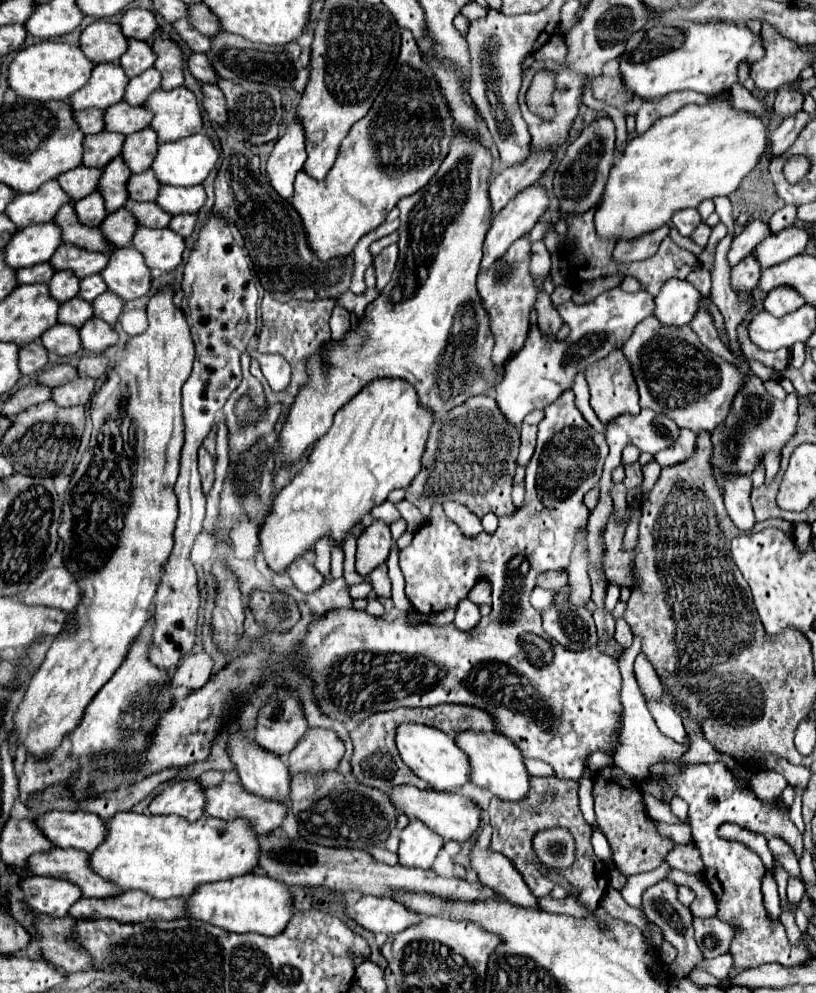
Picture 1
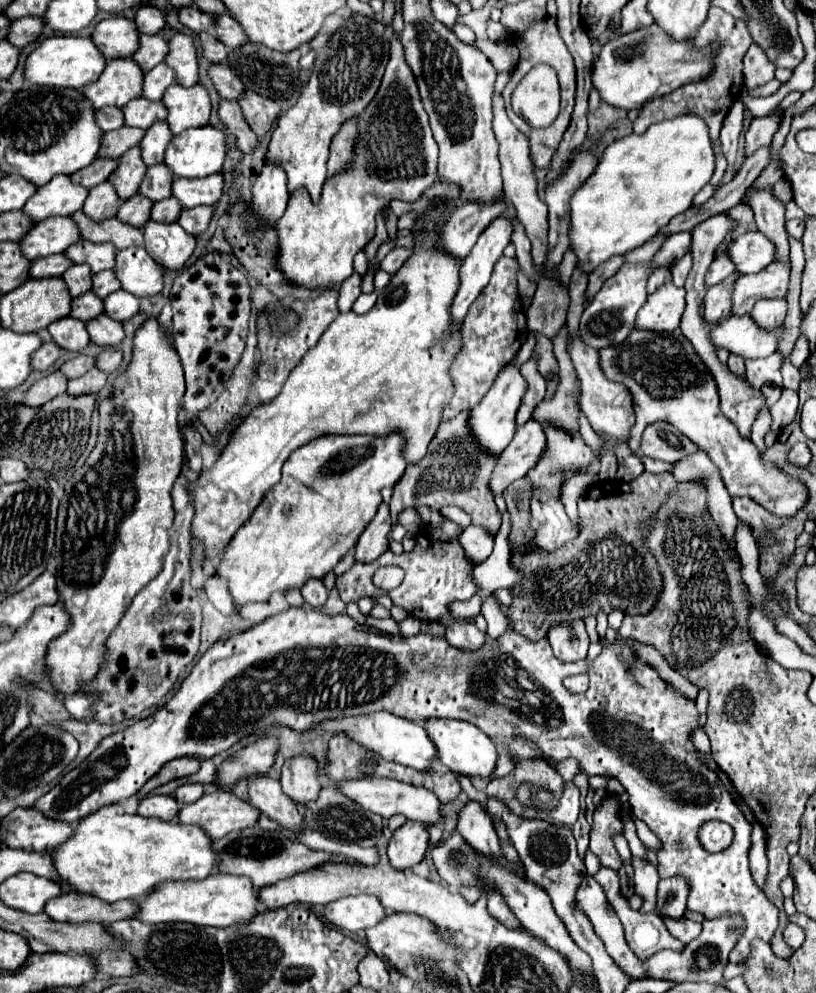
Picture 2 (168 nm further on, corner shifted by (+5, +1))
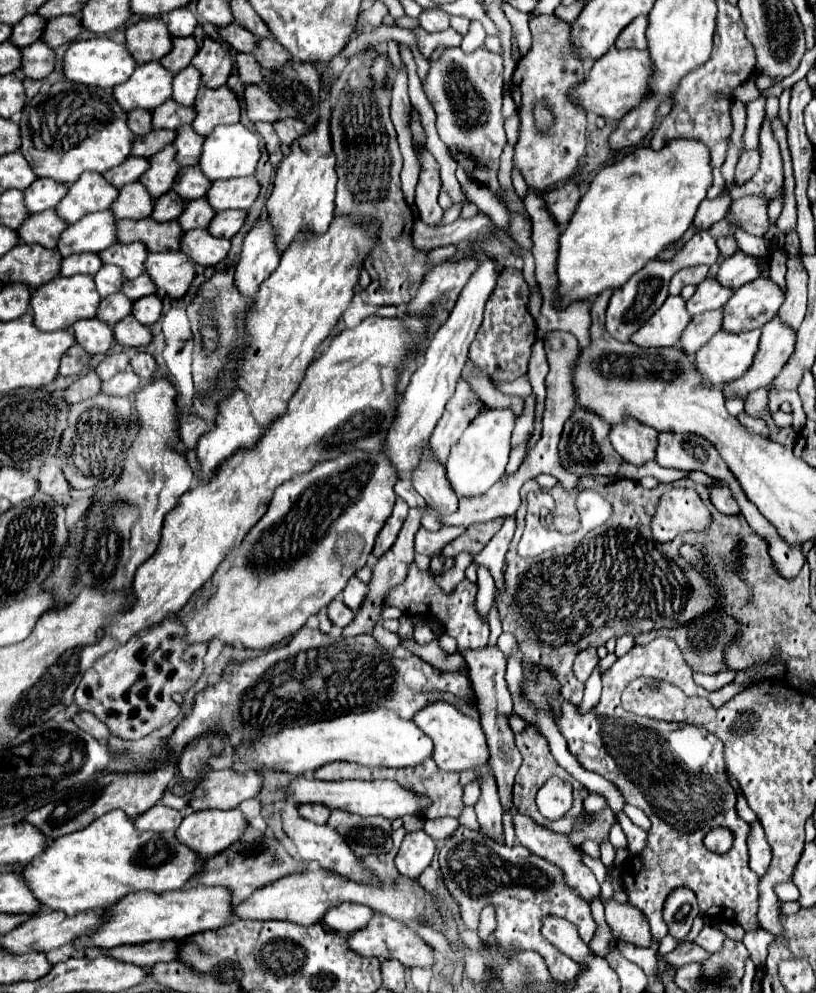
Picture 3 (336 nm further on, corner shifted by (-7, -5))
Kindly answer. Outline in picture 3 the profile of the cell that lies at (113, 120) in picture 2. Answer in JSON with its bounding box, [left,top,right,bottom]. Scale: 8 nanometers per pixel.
[128,109,152,135]

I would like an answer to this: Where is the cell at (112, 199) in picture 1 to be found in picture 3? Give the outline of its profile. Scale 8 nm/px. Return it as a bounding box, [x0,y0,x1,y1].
[138,145,180,199]

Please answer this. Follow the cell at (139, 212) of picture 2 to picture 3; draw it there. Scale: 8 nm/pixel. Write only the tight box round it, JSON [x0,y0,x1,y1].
[150,191,184,223]

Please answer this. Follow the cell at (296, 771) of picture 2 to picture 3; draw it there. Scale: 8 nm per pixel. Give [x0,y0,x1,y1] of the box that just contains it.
[298,803,330,823]

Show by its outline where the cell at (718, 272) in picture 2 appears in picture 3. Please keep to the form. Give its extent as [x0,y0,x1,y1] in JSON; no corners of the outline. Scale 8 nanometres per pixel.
[688,277,732,315]

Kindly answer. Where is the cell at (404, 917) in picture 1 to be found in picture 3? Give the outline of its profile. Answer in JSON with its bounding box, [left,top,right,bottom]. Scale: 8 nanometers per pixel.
[324,903,374,935]

